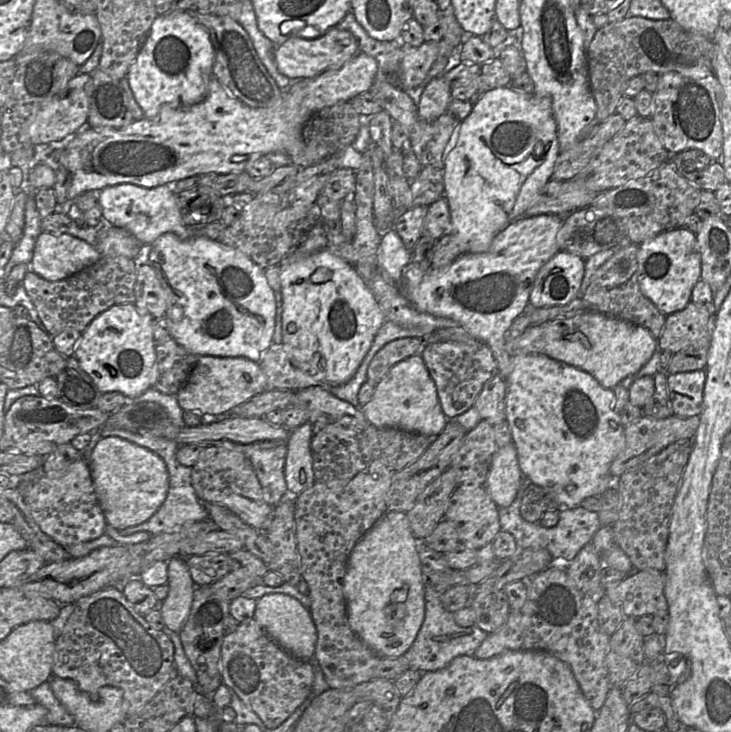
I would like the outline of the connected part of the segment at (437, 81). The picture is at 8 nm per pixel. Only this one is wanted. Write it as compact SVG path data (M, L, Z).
M444 72L424 87L418 104L419 117L425 121L435 120L448 111L452 99L452 88Z

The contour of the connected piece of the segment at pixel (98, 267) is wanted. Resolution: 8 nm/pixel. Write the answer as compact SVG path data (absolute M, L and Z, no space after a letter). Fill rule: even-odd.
M122 256L101 257L81 271L54 282L29 271L22 285L37 309L43 329L51 337L65 329L83 332L97 315L108 308L118 304L135 304L138 264L138 260Z

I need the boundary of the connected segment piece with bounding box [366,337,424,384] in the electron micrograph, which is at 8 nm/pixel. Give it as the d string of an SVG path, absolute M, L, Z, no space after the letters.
M405 337L384 345L372 358L367 369L367 380L378 384L397 363L420 353L424 341L420 338Z

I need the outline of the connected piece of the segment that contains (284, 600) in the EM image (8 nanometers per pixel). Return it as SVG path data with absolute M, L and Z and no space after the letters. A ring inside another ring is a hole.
M281 593L264 595L256 601L253 619L281 648L293 657L313 662L317 630L309 608L305 608L297 599Z

